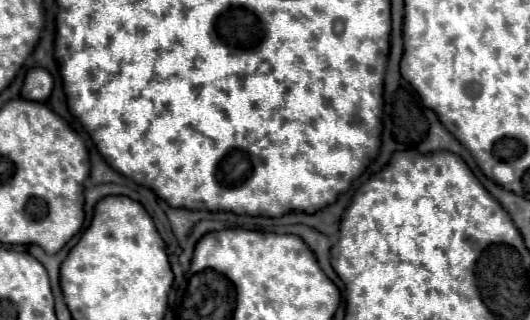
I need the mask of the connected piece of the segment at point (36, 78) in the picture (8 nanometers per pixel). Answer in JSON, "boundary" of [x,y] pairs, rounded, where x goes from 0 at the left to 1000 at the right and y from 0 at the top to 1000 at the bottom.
{"boundary":[[[62,213],[51,225],[40,300],[47,313],[66,313],[66,319],[85,319],[96,300],[100,281],[100,244],[89,219],[81,213]]]}

